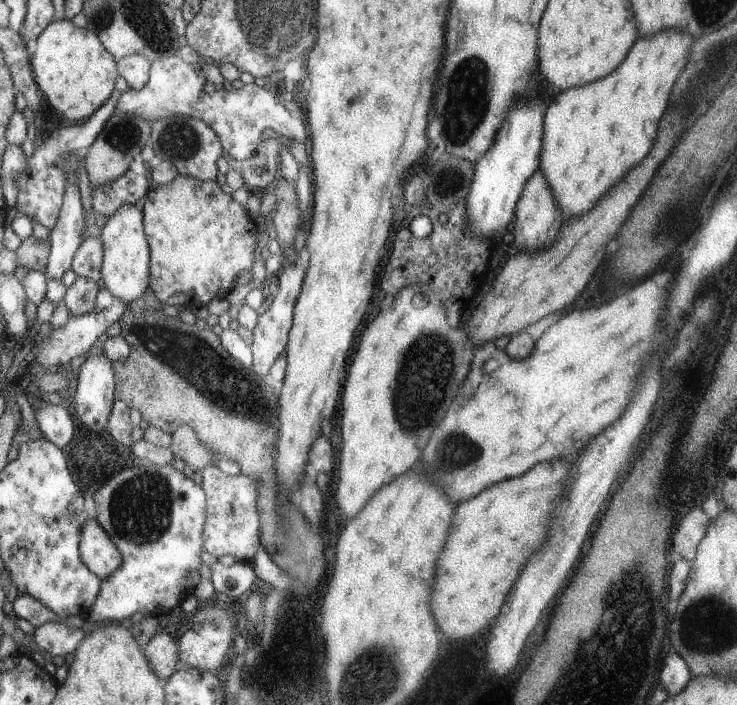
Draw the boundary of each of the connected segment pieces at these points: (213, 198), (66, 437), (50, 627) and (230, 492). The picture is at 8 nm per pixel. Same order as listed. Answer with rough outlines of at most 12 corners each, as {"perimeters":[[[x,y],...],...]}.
{"perimeters":[[[216,182],[141,202],[151,284],[196,313],[252,270],[258,226]],[[42,398],[35,414],[43,437],[64,449],[74,437],[65,405]],[[60,622],[36,628],[48,657],[74,652],[86,635]],[[209,465],[204,547],[252,563],[261,546],[254,477]]]}

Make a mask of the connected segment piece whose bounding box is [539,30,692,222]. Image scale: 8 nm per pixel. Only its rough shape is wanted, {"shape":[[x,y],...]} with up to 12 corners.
{"shape":[[692,38],[547,106],[539,170],[566,222],[652,150]]}

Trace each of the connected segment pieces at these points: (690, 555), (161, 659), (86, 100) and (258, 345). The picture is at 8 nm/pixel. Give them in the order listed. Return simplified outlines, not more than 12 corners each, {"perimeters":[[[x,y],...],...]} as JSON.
{"perimeters":[[[702,507],[672,534],[673,549],[691,562],[710,522]],[[160,630],[145,646],[155,674],[176,673],[179,644]],[[53,21],[31,69],[69,121],[110,98],[118,60],[95,30]],[[284,265],[272,306],[252,331],[253,364],[267,375],[289,342],[304,272]]]}

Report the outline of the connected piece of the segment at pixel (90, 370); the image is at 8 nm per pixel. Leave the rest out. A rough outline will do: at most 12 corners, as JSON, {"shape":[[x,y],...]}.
{"shape":[[112,360],[78,366],[74,407],[103,430],[116,400]]}

